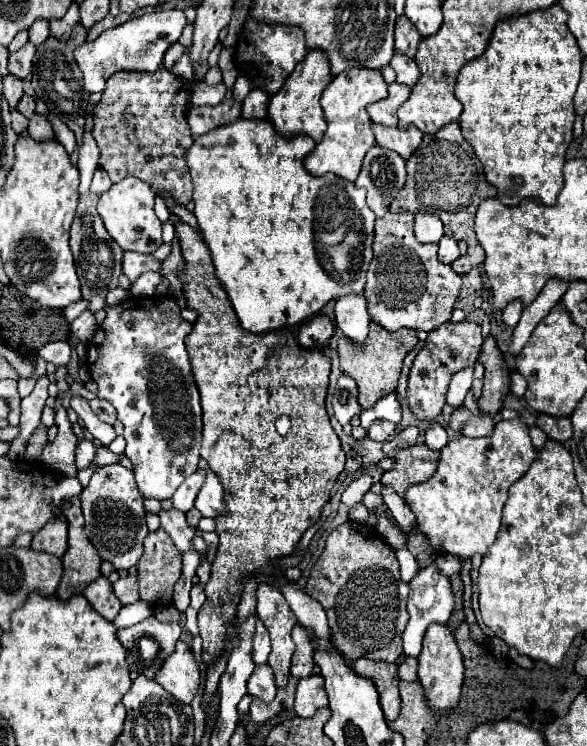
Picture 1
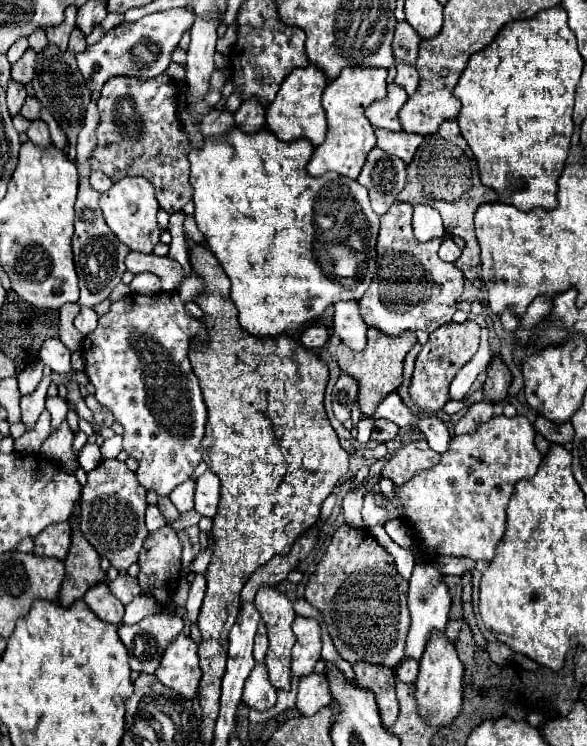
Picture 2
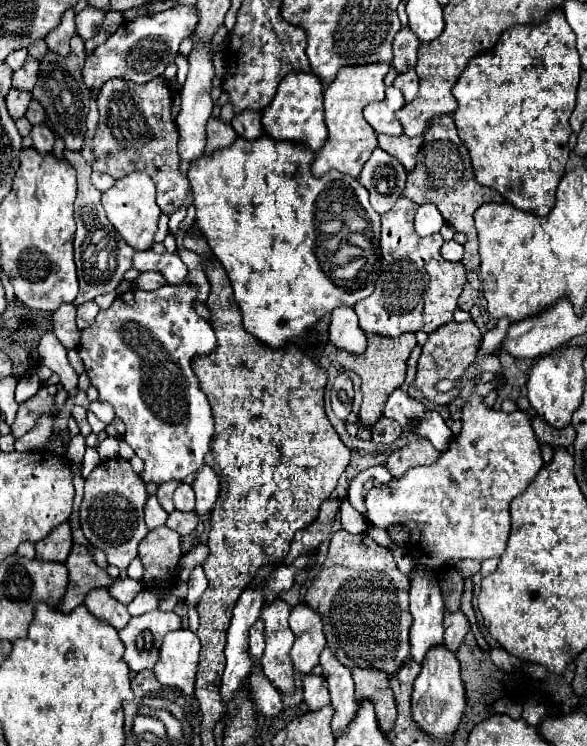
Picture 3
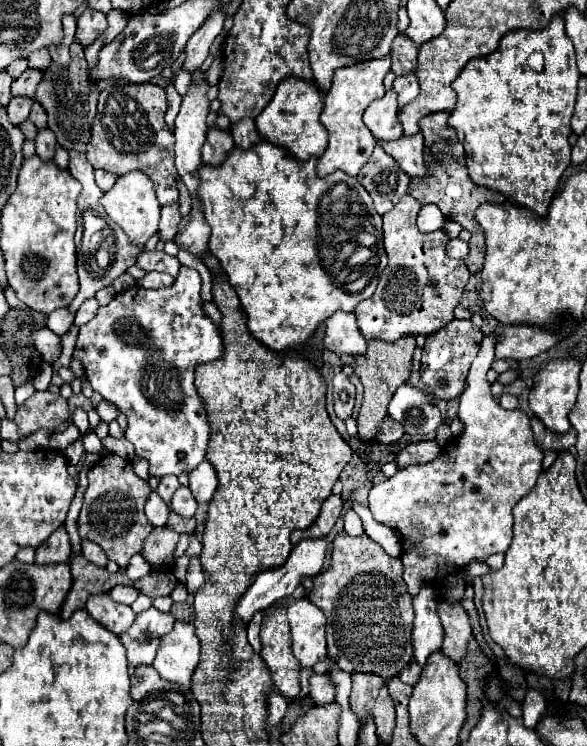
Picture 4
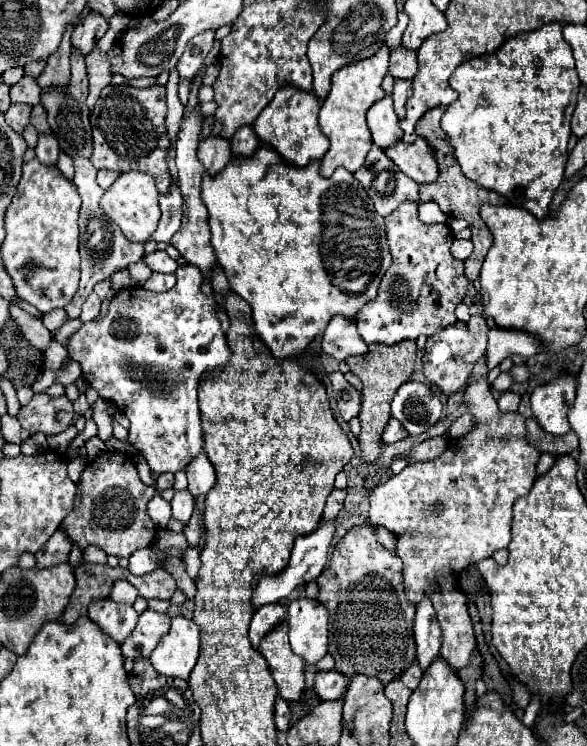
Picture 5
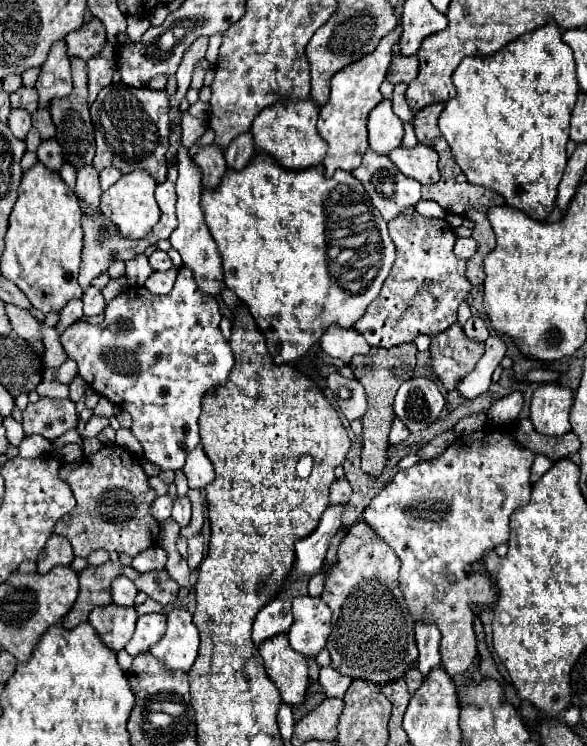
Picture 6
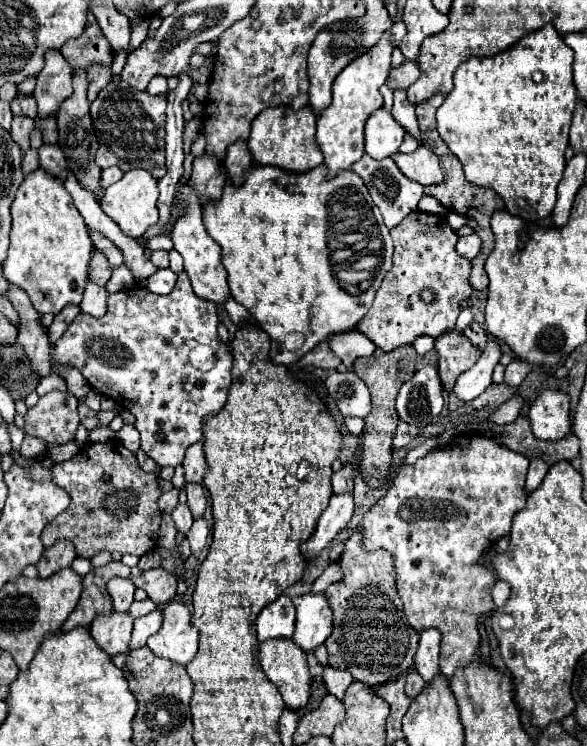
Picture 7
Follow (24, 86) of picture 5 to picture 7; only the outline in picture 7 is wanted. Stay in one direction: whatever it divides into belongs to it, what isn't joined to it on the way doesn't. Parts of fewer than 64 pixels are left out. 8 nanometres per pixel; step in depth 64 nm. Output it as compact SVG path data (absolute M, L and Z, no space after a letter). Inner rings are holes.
M18 94L12 102L12 112L14 114L24 114L30 118L36 118L36 100L32 98L32 94Z

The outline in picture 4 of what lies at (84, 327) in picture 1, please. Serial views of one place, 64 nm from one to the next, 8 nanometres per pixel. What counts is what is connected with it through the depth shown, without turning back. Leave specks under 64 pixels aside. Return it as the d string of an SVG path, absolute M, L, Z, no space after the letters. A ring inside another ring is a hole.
M90 298L90 300L86 300L80 308L78 308L78 312L76 312L76 326L80 328L80 326L84 326L84 324L88 324L94 316L96 316L96 312L98 312L98 302L94 300L94 298Z

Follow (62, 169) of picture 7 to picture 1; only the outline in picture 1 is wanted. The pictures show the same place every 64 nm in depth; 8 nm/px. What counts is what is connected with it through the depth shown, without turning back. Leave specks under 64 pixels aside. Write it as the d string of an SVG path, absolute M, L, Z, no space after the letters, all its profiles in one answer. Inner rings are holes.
M34 114L28 122L28 134L34 138L34 140L48 140L54 136L54 130L50 126L50 122L42 116L42 114Z

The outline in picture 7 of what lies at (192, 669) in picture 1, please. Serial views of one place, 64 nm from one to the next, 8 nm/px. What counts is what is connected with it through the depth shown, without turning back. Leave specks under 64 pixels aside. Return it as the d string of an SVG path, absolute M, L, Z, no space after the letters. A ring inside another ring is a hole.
M170 602L162 614L164 624L148 640L148 648L160 658L186 666L198 652L198 630L190 624L190 610L182 602Z

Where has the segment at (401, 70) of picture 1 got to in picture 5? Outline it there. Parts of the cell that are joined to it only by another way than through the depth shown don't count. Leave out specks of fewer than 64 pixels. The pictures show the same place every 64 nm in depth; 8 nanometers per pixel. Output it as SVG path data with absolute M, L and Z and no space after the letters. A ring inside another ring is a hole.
M394 80L394 92L392 92L392 98L394 98L394 110L400 118L404 118L404 104L406 100L412 96L412 80Z

